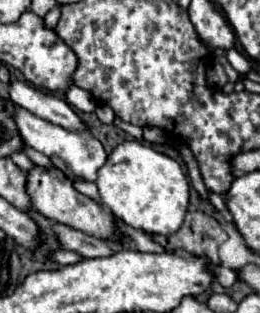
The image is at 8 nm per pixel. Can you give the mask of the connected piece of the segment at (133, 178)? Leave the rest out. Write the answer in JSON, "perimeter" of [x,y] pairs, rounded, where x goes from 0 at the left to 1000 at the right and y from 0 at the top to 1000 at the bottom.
{"perimeter":[[[527,447],[458,460],[381,543],[365,588],[388,620],[388,652],[488,722],[565,748],[665,748],[696,728],[727,652],[727,575],[665,505],[581,466]]]}

